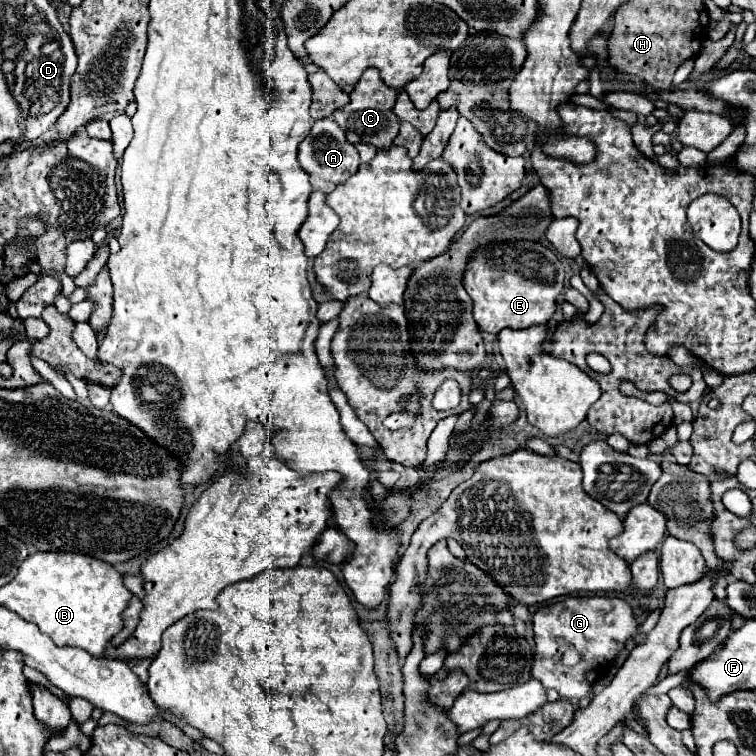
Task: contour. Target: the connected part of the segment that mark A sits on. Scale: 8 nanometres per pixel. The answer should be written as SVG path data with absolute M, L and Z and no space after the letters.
M318 121L318 127L300 143L298 161L306 173L334 185L344 183L360 165L358 151L346 141L344 131L342 137L334 137L330 127L324 127L324 121Z

